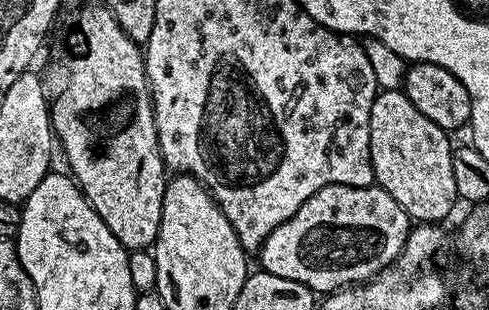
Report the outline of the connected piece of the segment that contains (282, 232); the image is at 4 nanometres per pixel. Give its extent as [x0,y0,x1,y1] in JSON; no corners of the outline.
[261,184,412,294]

